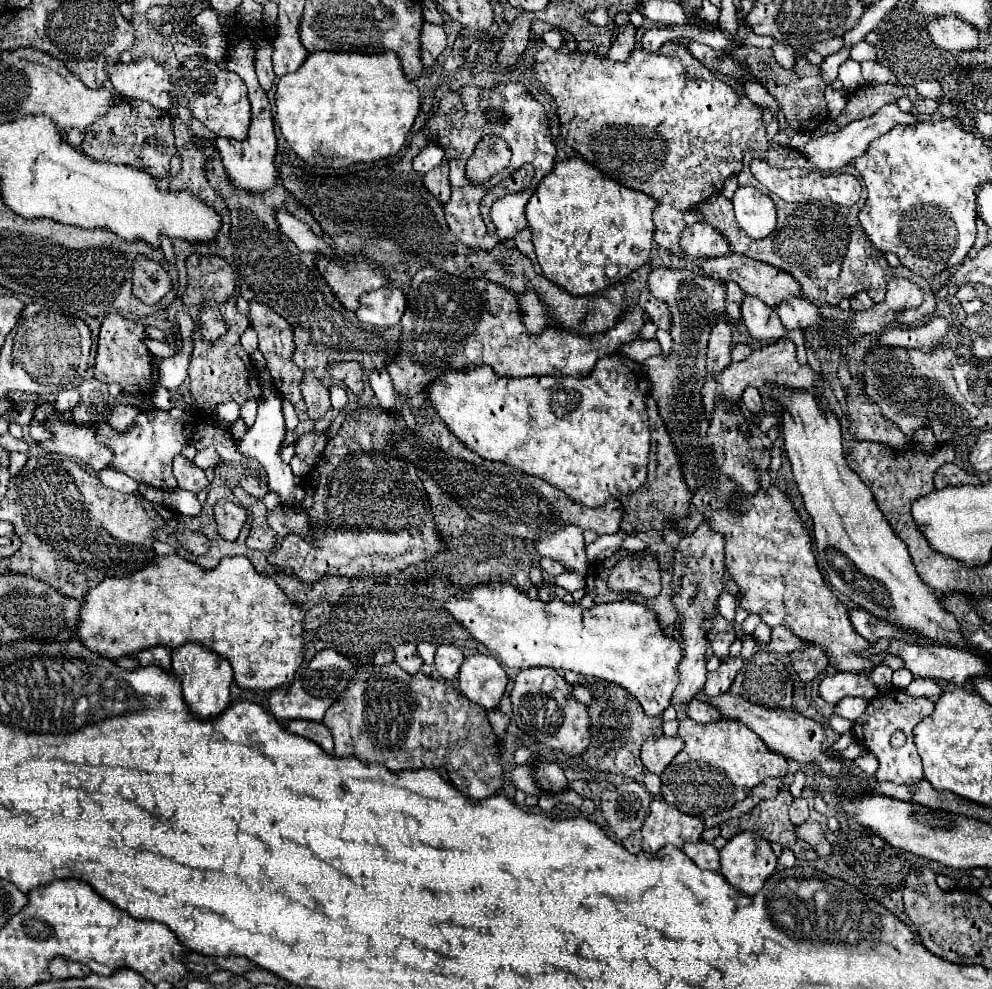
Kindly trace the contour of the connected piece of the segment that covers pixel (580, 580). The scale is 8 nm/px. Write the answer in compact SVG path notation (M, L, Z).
M564 572L560 576L556 576L556 584L568 592L586 588L586 576L578 574L578 572Z

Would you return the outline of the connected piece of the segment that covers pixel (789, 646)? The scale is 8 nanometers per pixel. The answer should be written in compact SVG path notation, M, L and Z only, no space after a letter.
M774 626L772 628L772 640L768 644L768 650L774 654L790 654L792 650L800 648L802 640L792 634L792 630L788 630L786 626Z

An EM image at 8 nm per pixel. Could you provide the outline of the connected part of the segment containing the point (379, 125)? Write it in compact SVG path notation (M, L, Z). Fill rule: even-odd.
M312 52L296 72L288 72L278 80L274 98L276 120L290 148L304 162L328 168L342 168L354 162L372 162L398 154L420 110L418 88L404 76L400 60L394 52Z

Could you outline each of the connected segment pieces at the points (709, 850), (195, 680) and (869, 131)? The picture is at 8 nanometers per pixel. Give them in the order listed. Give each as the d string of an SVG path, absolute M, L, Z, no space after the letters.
M696 842L696 844L684 844L682 848L688 858L692 858L700 868L704 870L718 870L718 850L706 842Z
M188 642L182 648L172 652L172 672L182 684L182 696L188 704L192 716L200 720L218 718L230 704L230 684L232 684L232 666L222 656L214 656L204 646Z
M888 102L888 104L884 104L876 114L872 114L872 116L868 116L868 118L854 120L854 122L850 122L846 128L842 128L842 130L838 130L838 132L824 134L824 136L820 136L820 138L816 138L816 140L810 140L810 142L806 144L804 156L806 156L818 170L822 170L822 172L830 172L830 170L842 168L842 166L846 166L848 162L852 162L852 160L856 160L858 156L862 156L862 154L866 152L868 144L870 144L874 138L886 134L888 130L892 130L892 128L898 126L898 124L912 124L912 126L916 126L916 124L920 124L920 118L914 116L914 114L902 112L902 110L896 106L896 102Z

